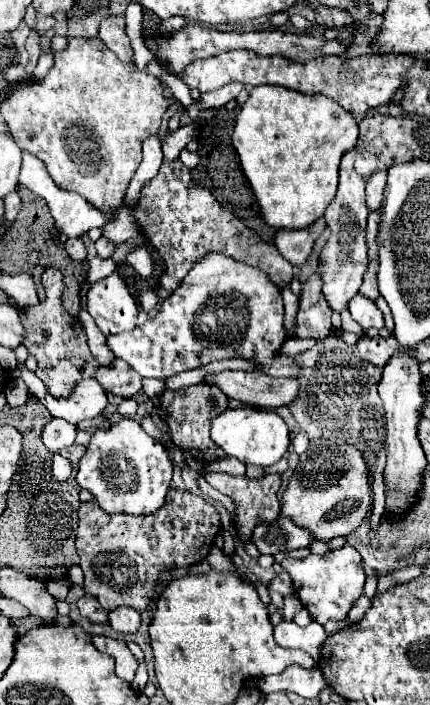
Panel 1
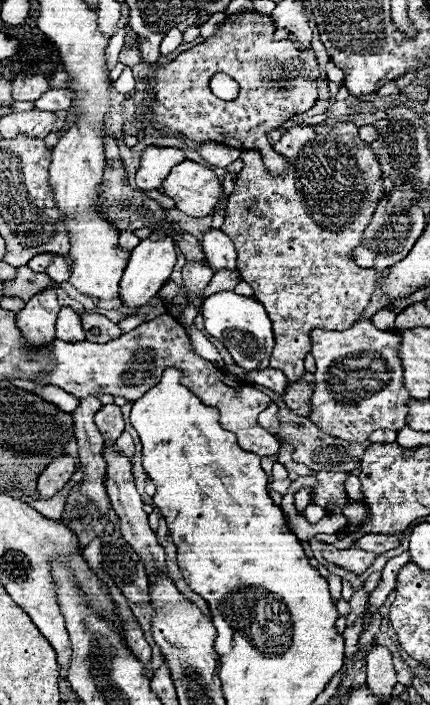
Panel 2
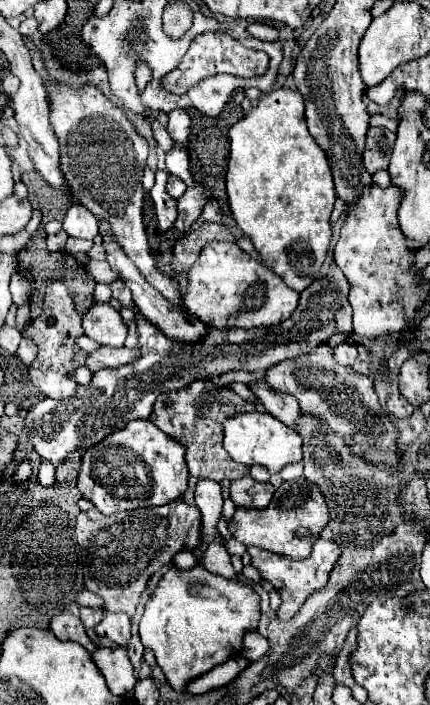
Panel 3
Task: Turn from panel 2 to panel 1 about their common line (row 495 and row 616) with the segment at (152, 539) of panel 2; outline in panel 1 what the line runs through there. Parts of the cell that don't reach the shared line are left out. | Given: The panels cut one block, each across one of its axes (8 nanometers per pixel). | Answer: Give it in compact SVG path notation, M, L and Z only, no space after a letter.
M116 608L108 612L108 624L120 634L132 634L140 626L140 614L134 608Z

